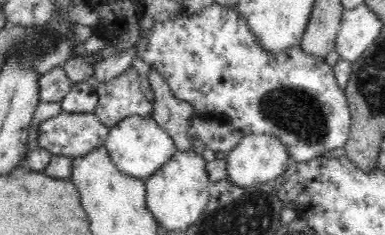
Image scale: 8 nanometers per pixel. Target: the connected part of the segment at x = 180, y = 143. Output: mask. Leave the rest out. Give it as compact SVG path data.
M154 66L150 67L149 82L155 95L151 116L172 136L177 151L192 150L189 123L192 117L198 115L197 111L187 101L180 101L173 96L168 82Z

